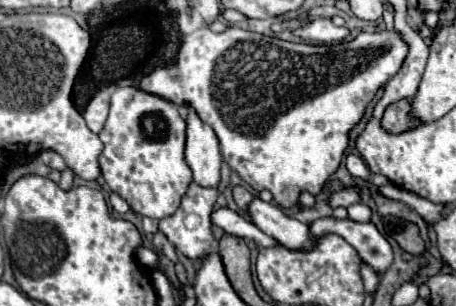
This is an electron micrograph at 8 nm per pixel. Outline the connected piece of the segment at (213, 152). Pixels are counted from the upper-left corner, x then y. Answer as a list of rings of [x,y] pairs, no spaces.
[[[194,110],[188,114],[188,138],[186,138],[186,162],[194,172],[194,182],[204,188],[216,188],[220,184],[220,142],[216,132],[202,122]]]

